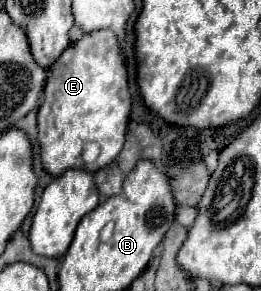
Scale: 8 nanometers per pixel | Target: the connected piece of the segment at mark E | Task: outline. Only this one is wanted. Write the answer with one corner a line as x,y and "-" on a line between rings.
110,30
84,34
76,44
68,46
52,66
52,76
44,88
44,102
38,110
38,144
40,162
52,176
60,176
70,168
84,168
96,172
110,164
124,144
132,98
126,80
126,66
120,56
118,38

